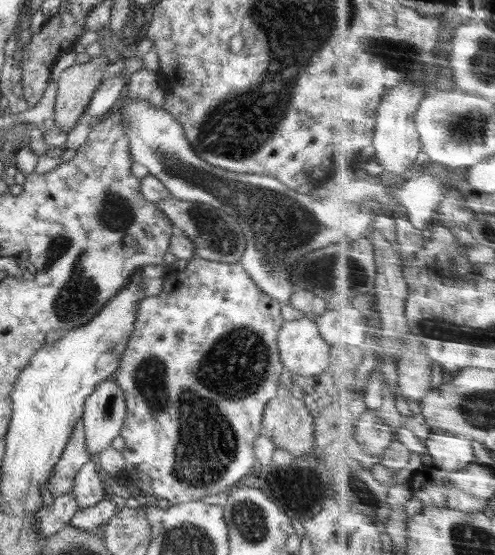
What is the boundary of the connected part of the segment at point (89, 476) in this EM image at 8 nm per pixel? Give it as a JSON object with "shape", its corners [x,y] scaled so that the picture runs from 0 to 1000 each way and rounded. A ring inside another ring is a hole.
{"shape":[[[184,827],[164,841],[149,863],[145,890],[162,915],[188,914],[212,895],[210,867],[204,867],[192,834]]]}

